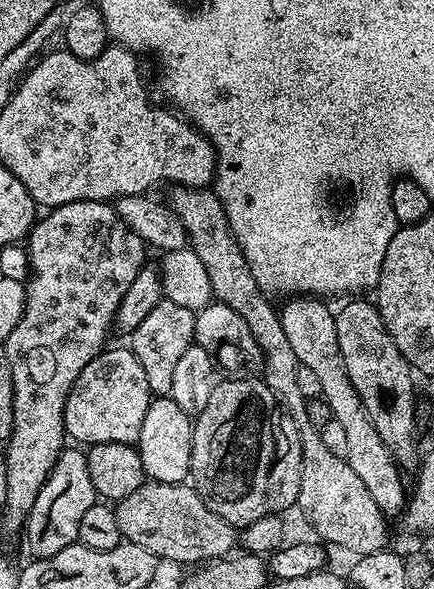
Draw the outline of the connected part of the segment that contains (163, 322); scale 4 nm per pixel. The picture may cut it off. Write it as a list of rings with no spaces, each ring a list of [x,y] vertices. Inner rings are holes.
[[[161,300],[147,317],[140,322],[128,337],[128,348],[136,355],[140,367],[144,367],[144,375],[148,375],[148,387],[154,397],[169,397],[172,391],[172,374],[176,372],[176,362],[184,356],[184,351],[195,344],[194,328],[196,327],[195,310],[180,307],[180,303]]]

